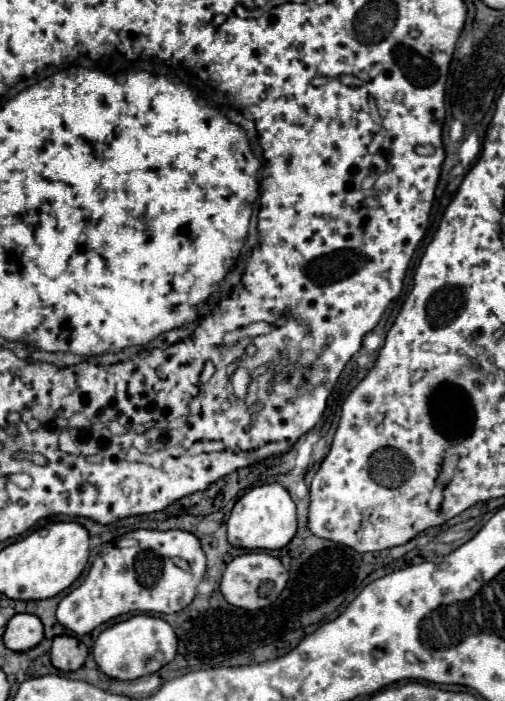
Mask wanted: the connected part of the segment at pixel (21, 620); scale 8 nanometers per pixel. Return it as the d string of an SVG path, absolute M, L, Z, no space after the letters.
M14 614L4 632L4 644L14 652L24 652L34 648L44 638L44 628L38 616L34 614Z

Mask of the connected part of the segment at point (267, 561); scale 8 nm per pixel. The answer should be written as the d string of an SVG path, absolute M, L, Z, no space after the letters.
M248 552L242 556L236 556L224 570L220 590L224 598L230 604L236 604L238 608L248 608L248 610L258 610L268 604L272 604L280 592L284 590L288 582L288 570L282 566L282 562L266 552Z

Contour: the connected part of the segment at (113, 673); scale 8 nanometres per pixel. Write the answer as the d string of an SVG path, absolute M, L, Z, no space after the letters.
M136 614L128 620L116 622L100 632L100 636L94 642L92 654L100 670L116 680L136 680L140 676L158 672L162 666L166 666L176 656L176 633L172 626L156 616Z

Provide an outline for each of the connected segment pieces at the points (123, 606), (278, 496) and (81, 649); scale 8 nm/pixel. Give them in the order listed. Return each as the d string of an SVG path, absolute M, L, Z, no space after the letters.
M134 530L104 544L104 550L94 558L86 580L64 596L58 604L56 618L64 624L72 634L84 636L92 632L96 626L106 624L108 620L126 614L126 612L162 612L174 614L186 608L194 596L196 586L202 582L206 572L206 554L200 546L200 540L186 530Z
M264 484L246 492L232 508L228 518L228 542L248 550L280 550L296 532L296 504L282 484Z
M62 634L52 640L50 658L58 670L64 670L64 672L78 670L84 664L86 656L88 656L88 648L74 636Z

